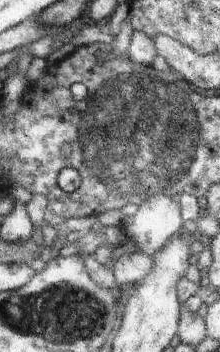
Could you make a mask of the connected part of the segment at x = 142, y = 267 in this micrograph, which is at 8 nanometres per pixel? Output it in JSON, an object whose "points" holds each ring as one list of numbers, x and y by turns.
{"points":[[143,252,124,253,114,260,112,272,118,288,125,289,138,283,152,272,154,258]]}

